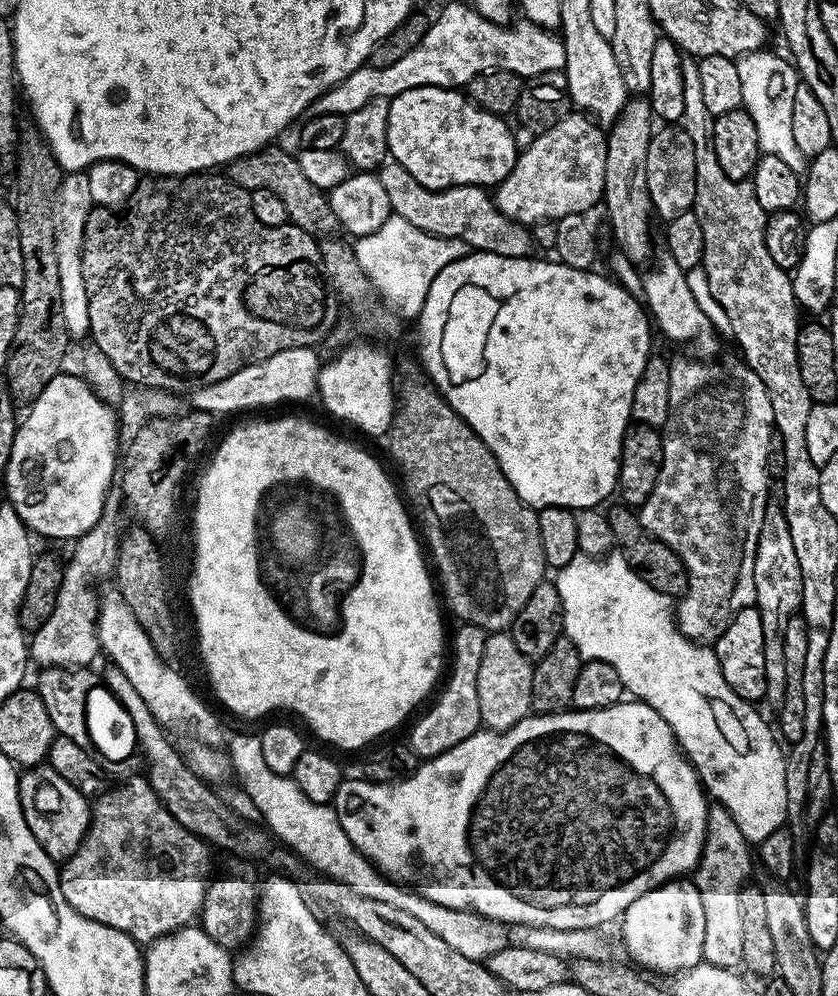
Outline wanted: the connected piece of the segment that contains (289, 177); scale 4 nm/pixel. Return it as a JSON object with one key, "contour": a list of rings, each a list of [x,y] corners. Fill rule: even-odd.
{"contour":[[[276,147],[260,148],[256,152],[230,161],[226,165],[228,179],[250,193],[254,190],[274,190],[274,194],[278,194],[278,198],[282,198],[286,206],[289,221],[296,224],[303,232],[309,232],[311,236],[317,238],[324,238],[335,233],[332,231],[337,231],[338,228],[336,215],[334,210],[330,210],[330,202],[325,189],[314,186],[314,182],[306,178],[300,161],[295,155],[291,156],[286,149]]]}

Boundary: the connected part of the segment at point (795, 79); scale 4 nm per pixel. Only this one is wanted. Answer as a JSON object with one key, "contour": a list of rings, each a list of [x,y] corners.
{"contour":[[[768,51],[745,52],[736,60],[738,79],[742,81],[743,107],[757,127],[761,153],[781,158],[786,166],[800,174],[808,165],[807,159],[795,145],[793,132],[794,95],[800,79],[795,67],[783,55],[775,56]]]}

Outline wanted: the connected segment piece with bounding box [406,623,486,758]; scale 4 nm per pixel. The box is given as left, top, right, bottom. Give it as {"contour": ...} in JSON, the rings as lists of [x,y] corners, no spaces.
{"contour":[[[461,623],[456,637],[450,640],[450,668],[448,685],[440,697],[435,697],[436,705],[417,722],[412,733],[406,737],[413,752],[420,758],[431,758],[458,746],[475,732],[481,731],[480,711],[478,710],[478,662],[482,662],[482,650],[486,646],[484,629],[473,624]]]}

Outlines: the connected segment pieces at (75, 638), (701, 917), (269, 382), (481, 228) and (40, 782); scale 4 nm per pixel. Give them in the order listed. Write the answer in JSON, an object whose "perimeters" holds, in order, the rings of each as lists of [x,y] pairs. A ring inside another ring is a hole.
{"perimeters":[[[[112,494],[109,495],[108,501],[104,503],[104,513],[100,515],[98,518],[98,522],[96,525],[93,526],[92,529],[90,529],[89,532],[83,532],[80,537],[75,541],[74,547],[76,549],[72,552],[72,561],[69,562],[69,564],[66,564],[66,567],[63,569],[62,572],[62,579],[60,582],[60,589],[58,590],[58,598],[54,602],[54,610],[50,614],[50,618],[46,618],[46,623],[41,626],[36,632],[31,633],[30,636],[30,656],[33,661],[36,660],[38,663],[40,663],[40,666],[43,666],[44,668],[67,668],[69,670],[75,670],[78,668],[82,668],[88,665],[91,665],[93,662],[92,659],[95,658],[97,655],[98,657],[101,655],[102,649],[100,647],[100,639],[98,638],[98,634],[96,633],[96,617],[98,615],[98,604],[97,601],[94,599],[94,596],[91,596],[90,593],[88,593],[88,583],[91,582],[92,576],[96,580],[100,580],[103,578],[103,576],[111,577],[113,575],[115,566],[116,566],[116,553],[118,551],[118,531],[116,532],[116,515],[119,514],[121,508],[122,512],[122,500],[119,495]]],[[[677,878],[669,880],[668,883],[659,884],[657,888],[652,888],[646,894],[642,894],[642,898],[630,902],[630,906],[625,910],[618,927],[620,927],[621,934],[624,935],[625,950],[637,960],[635,963],[641,969],[649,970],[648,968],[653,968],[656,972],[675,974],[686,972],[695,964],[703,961],[705,913],[702,911],[699,892],[691,879]]],[[[291,348],[278,350],[265,360],[247,364],[242,370],[230,374],[213,384],[193,387],[191,407],[197,412],[244,412],[247,408],[268,408],[271,404],[284,404],[287,400],[308,400],[317,395],[316,380],[320,376],[322,360],[316,357],[317,349]]],[[[395,162],[381,164],[378,175],[382,187],[386,190],[386,195],[390,198],[393,213],[406,218],[406,222],[418,226],[418,230],[428,232],[432,236],[445,236],[451,240],[461,240],[468,244],[469,249],[478,252],[493,252],[503,256],[523,256],[529,251],[527,249],[528,246],[530,247],[529,229],[516,220],[506,218],[506,214],[502,214],[502,210],[496,208],[496,201],[490,195],[487,187],[479,184],[467,184],[457,188],[441,188],[439,190],[427,188],[416,181],[403,166]]],[[[37,766],[21,771],[19,777],[20,805],[26,818],[26,826],[30,826],[30,834],[34,834],[42,850],[46,850],[46,854],[52,860],[67,860],[74,854],[74,850],[78,850],[82,838],[88,833],[89,801],[53,768]]]]}

